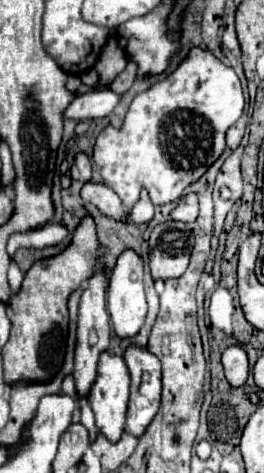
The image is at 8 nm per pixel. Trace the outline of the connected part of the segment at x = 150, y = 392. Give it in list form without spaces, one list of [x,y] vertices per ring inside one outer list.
[[[128,346],[124,360],[131,377],[126,432],[140,436],[160,406],[162,368],[158,358],[140,346]]]

